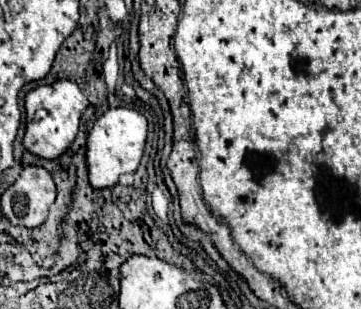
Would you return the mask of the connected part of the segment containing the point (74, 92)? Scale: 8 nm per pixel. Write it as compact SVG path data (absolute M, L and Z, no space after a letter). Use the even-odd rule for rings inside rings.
M61 79L55 81L53 85L43 85L29 91L25 95L25 111L27 111L27 131L23 139L25 149L43 159L59 157L73 143L79 131L81 115L87 109L87 105L89 101L83 95L83 91L77 87L77 83L69 79Z

